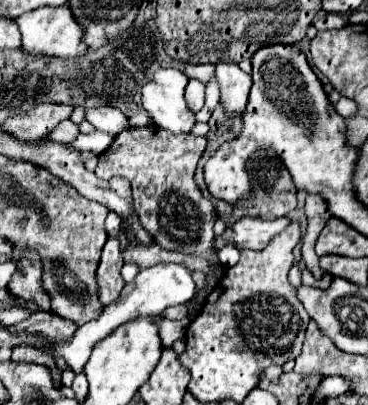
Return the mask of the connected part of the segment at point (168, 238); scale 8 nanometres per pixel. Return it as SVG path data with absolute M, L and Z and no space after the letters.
M158 126L126 128L100 154L94 174L98 178L122 176L130 180L134 210L138 210L138 220L142 222L142 226L146 226L154 242L160 248L214 262L212 270L216 274L222 270L218 250L214 250L212 232L212 226L216 222L216 210L210 200L204 200L198 184L194 182L194 170L204 150L204 136L176 136L166 130L158 130Z

